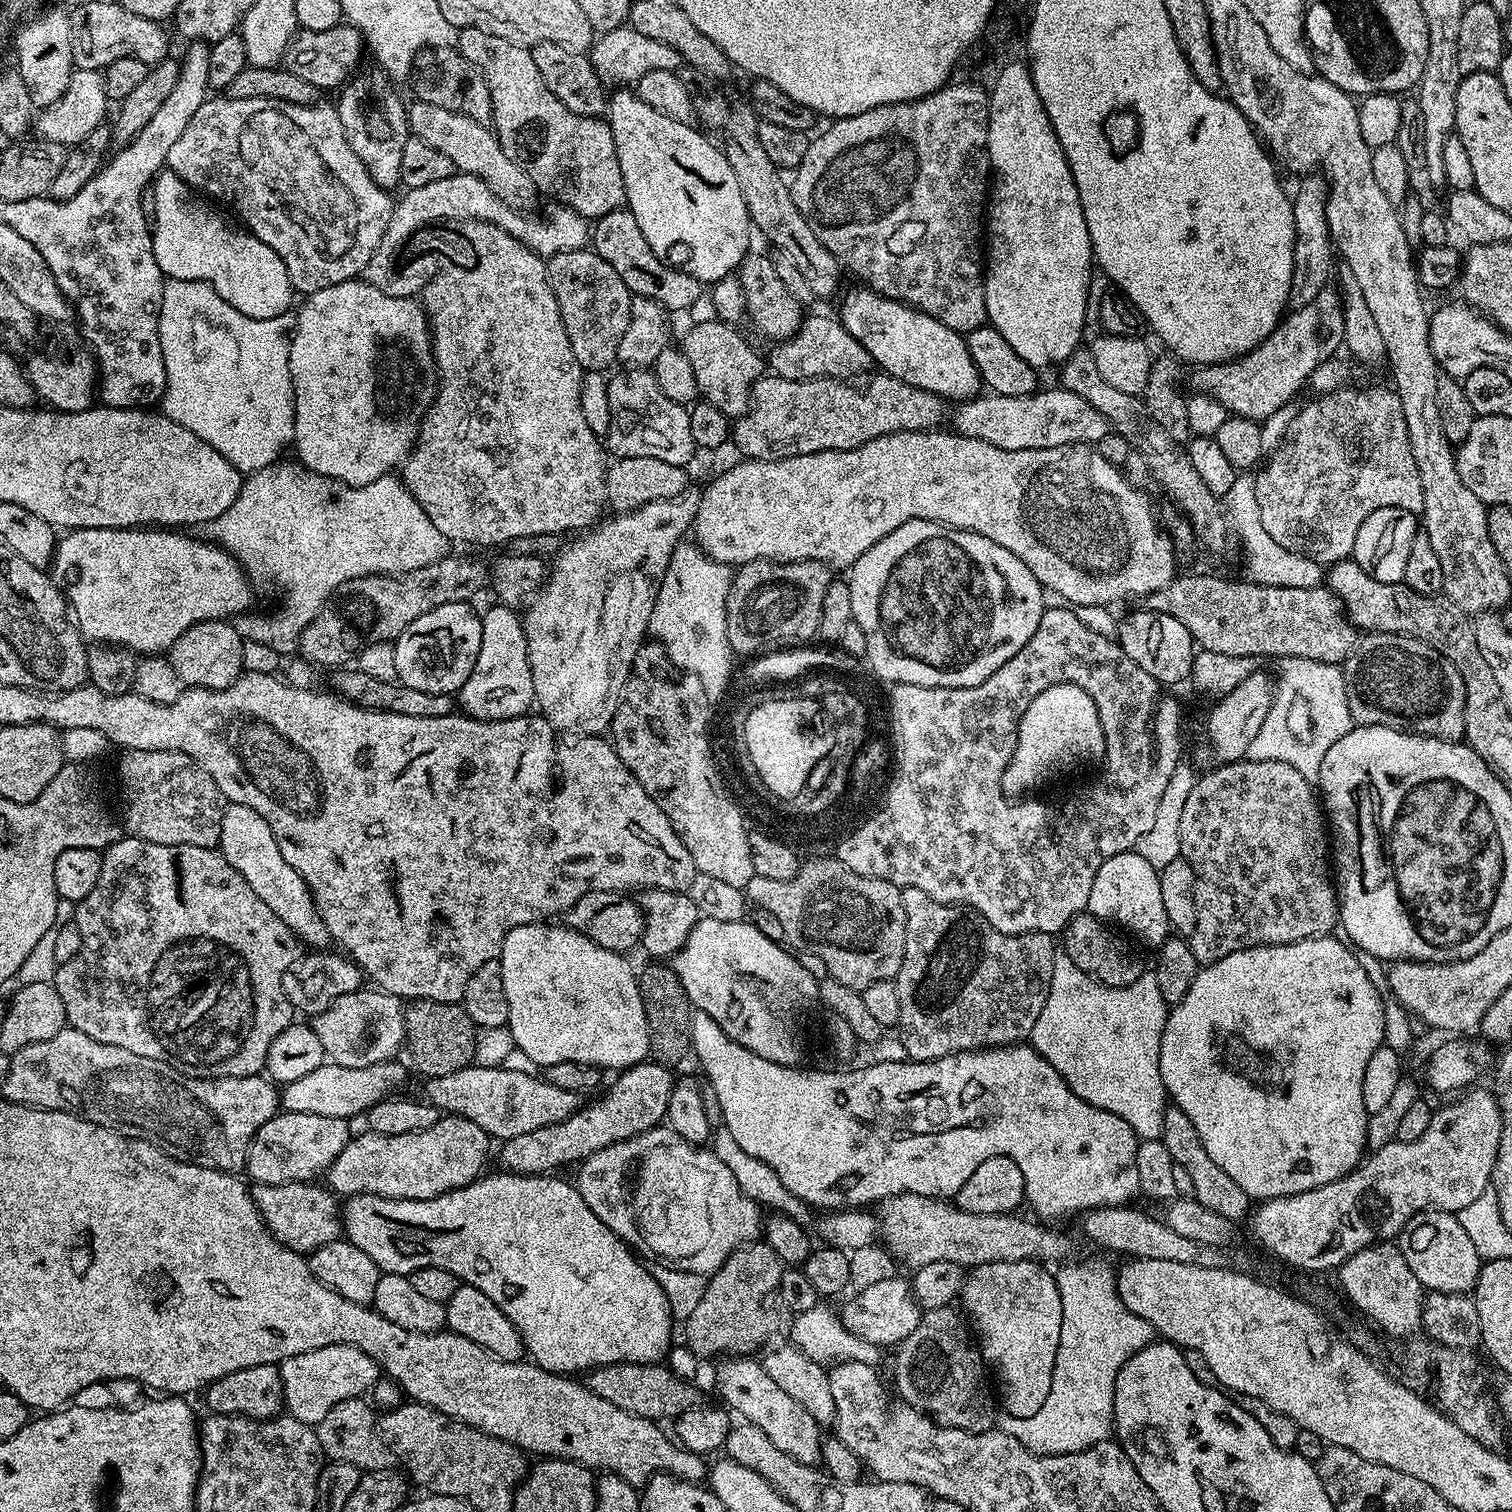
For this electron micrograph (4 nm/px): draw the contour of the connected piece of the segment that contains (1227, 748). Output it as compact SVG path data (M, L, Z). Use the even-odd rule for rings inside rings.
M1249 671L1238 686L1234 686L1232 692L1225 692L1215 701L1216 704L1208 712L1208 744L1212 747L1212 756L1220 764L1233 764L1235 760L1245 759L1250 750L1250 742L1254 742L1254 737L1258 735L1258 730L1262 730L1262 722L1266 722L1266 714L1272 705L1274 695L1273 681L1268 681L1268 676L1264 672Z

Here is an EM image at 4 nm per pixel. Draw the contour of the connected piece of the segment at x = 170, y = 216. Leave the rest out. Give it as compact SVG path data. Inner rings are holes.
M164 170L156 177L150 188L150 212L154 217L151 225L154 258L163 270L165 277L173 280L201 280L217 292L234 310L252 320L265 320L285 315L292 304L294 289L290 282L290 274L286 274L286 262L266 246L251 232L243 227L235 228L224 221L224 216L201 193L191 188L178 174Z

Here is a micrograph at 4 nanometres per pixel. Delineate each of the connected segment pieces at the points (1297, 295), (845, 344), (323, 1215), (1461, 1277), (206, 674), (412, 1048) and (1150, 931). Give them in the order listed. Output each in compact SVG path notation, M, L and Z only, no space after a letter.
M1317 174L1307 175L1298 192L1292 198L1295 228L1294 268L1289 301L1295 306L1309 304L1329 285L1328 276L1332 268L1331 256L1334 256L1334 244L1329 234L1329 222L1326 218L1325 202L1328 200L1327 179Z
M835 315L812 316L801 323L800 329L788 340L781 340L769 356L766 364L775 375L791 380L815 380L817 376L829 376L832 380L851 381L852 376L860 376L867 368L873 367L870 354L844 329Z
M291 1180L285 1184L256 1184L251 1189L252 1201L256 1210L268 1227L268 1233L282 1246L301 1254L307 1254L326 1246L342 1236L342 1204L335 1192L316 1182Z
M1433 1210L1419 1212L1400 1231L1398 1245L1401 1256L1428 1292L1471 1293L1480 1277L1482 1259L1466 1231L1451 1212Z
M207 620L190 626L166 653L166 659L178 678L190 688L209 688L217 692L230 686L245 671L242 650L244 637L238 634L235 623L228 620Z
M413 1000L404 1010L404 1038L406 1052L412 1055L412 1064L424 1078L454 1074L473 1063L476 1045L476 1023L460 1004L443 1004L433 1000Z
M1135 850L1108 858L1098 868L1087 911L1107 923L1116 922L1132 930L1153 946L1164 943L1172 928L1162 899L1159 871Z

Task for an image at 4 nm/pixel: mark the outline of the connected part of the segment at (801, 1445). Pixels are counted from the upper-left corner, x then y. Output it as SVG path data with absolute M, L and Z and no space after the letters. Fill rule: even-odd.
M724 1358L717 1364L720 1364L716 1368L716 1376L720 1379L720 1396L737 1417L740 1415L741 1421L758 1427L779 1450L799 1463L812 1466L819 1461L822 1426L814 1420L814 1414L810 1414L810 1410L798 1402L798 1398L790 1398L786 1390L779 1388L778 1382L766 1374L759 1359Z

